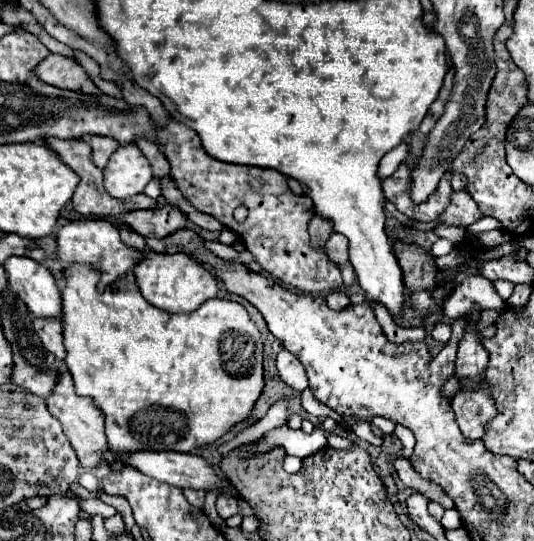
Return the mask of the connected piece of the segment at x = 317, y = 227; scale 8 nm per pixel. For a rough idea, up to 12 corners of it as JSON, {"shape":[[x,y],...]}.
{"shape":[[315,214],[309,222],[313,246],[325,246],[333,232],[327,218]]}

